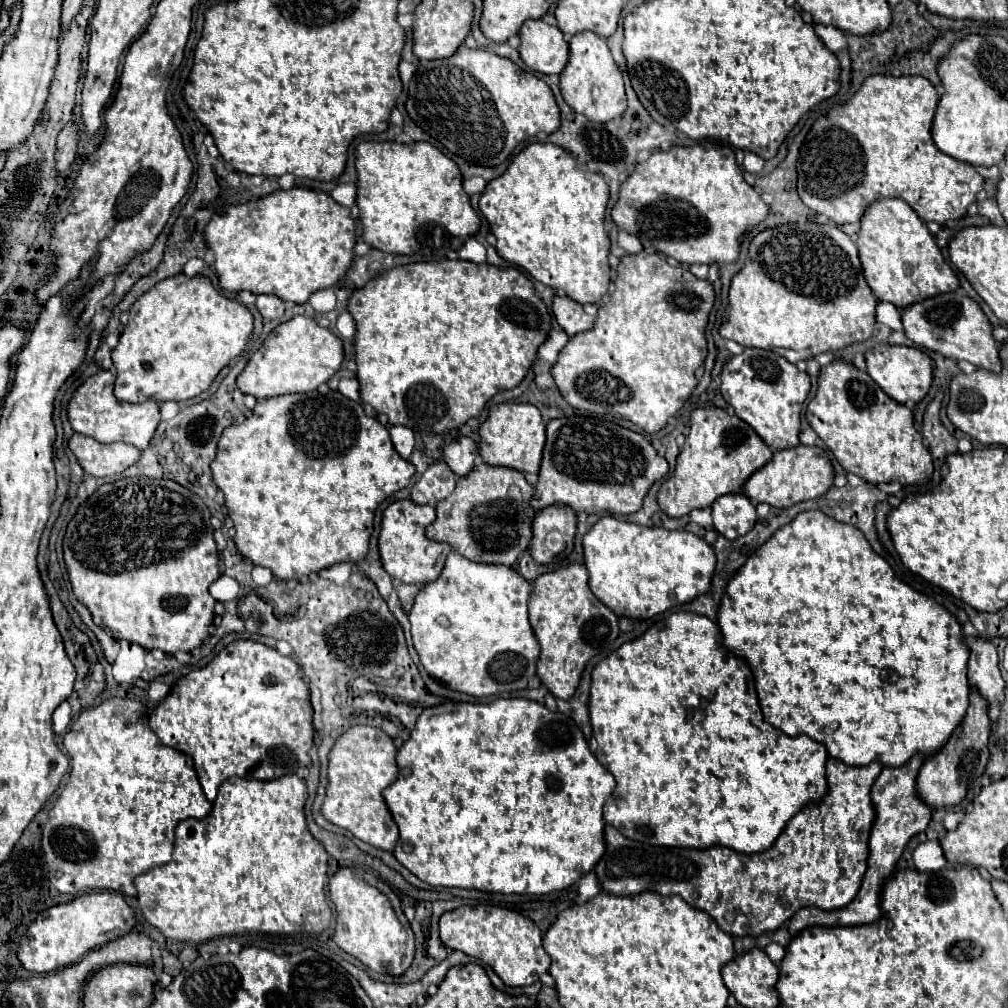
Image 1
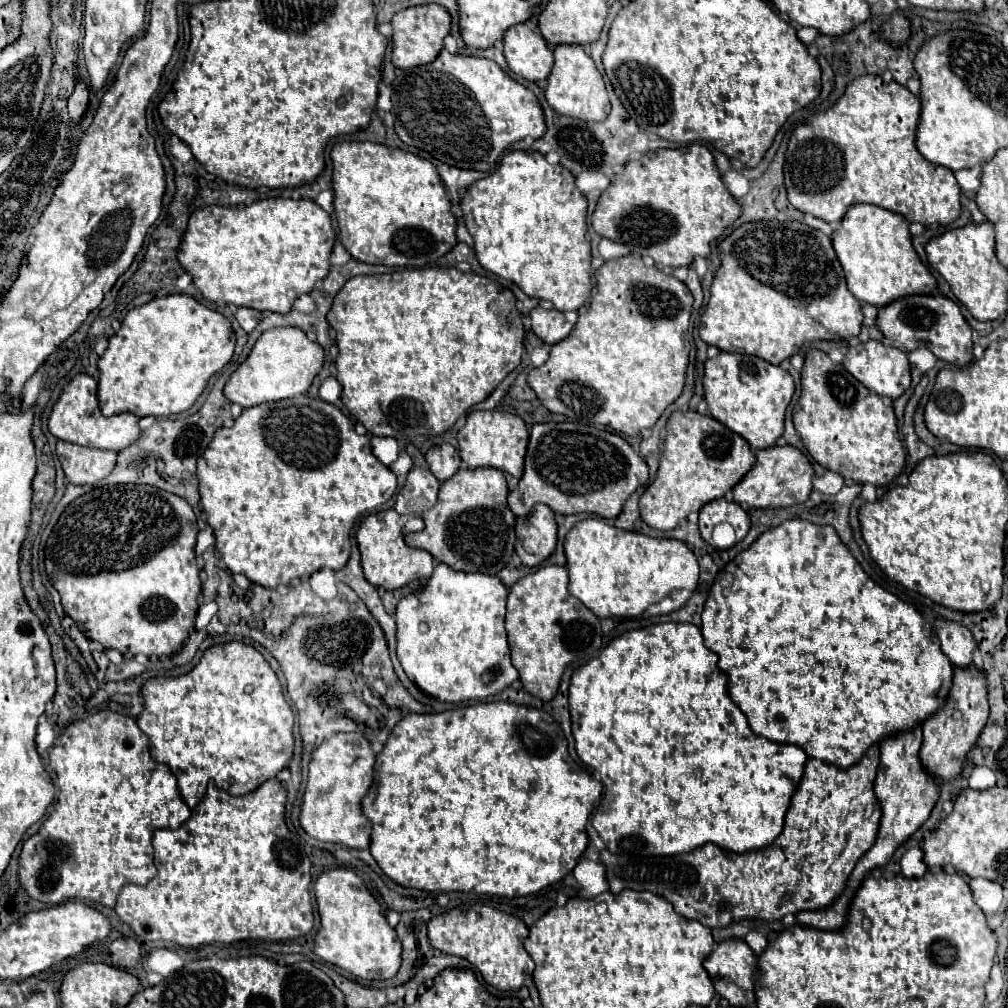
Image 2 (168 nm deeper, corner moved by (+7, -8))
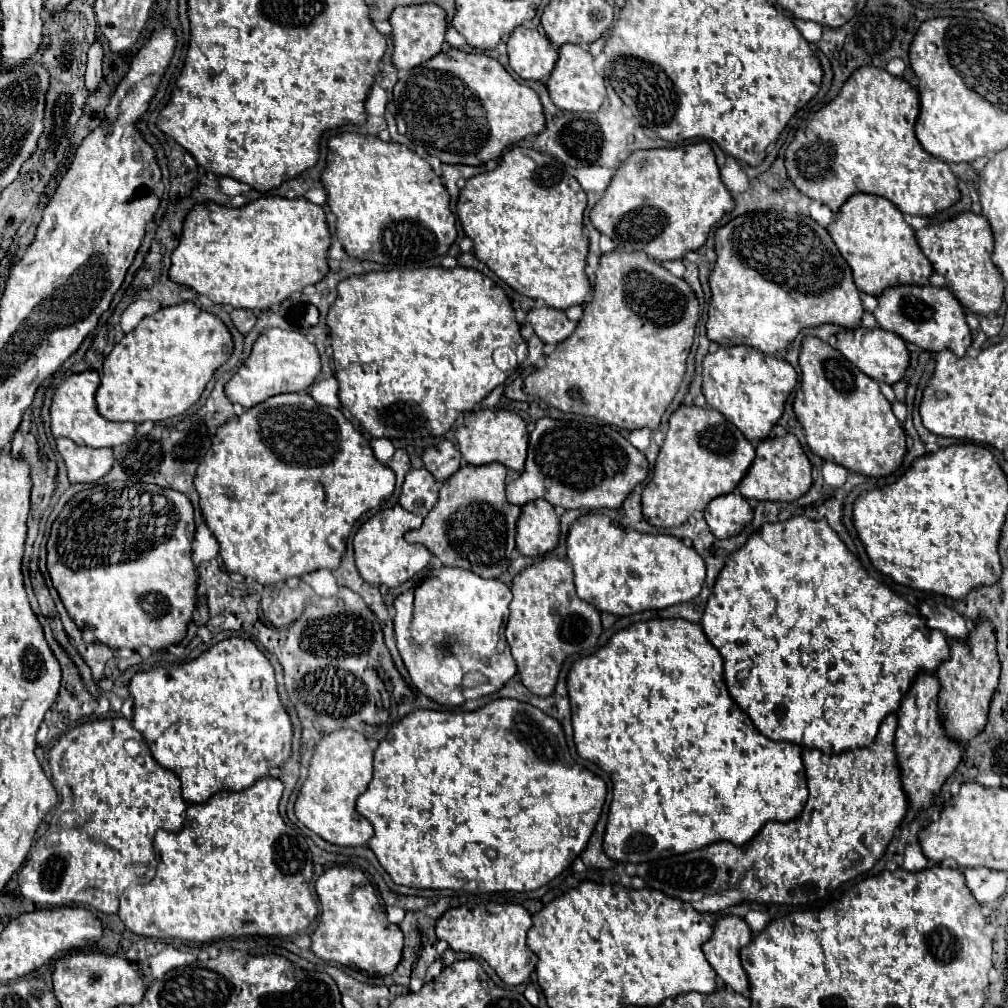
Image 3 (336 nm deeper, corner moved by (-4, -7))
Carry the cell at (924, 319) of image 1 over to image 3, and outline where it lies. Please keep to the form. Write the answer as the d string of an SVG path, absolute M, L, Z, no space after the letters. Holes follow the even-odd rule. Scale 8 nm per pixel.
M895 286L879 296L879 308L873 312L883 330L899 334L903 340L921 346L929 352L951 350L955 356L963 358L973 342L969 324L965 322L965 312L959 300L949 288L937 286Z

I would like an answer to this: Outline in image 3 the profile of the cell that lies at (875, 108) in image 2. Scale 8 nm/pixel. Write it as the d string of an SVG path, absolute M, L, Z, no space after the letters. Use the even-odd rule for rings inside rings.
M865 66L851 74L835 100L825 104L811 120L795 132L793 142L785 152L789 180L811 200L819 200L837 214L853 194L875 194L891 200L903 214L929 218L943 212L961 200L959 180L951 168L923 150L915 136L919 118L919 92L909 82L887 74L881 68Z

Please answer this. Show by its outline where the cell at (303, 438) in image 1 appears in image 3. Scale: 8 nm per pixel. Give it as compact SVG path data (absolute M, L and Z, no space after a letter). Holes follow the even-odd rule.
M303 392L303 394L273 396L273 398L265 400L259 406L253 406L253 408L245 410L243 416L225 422L217 430L217 434L213 438L213 444L211 444L211 450L207 452L207 458L197 468L195 488L201 496L201 510L203 510L203 516L207 520L207 526L211 528L211 532L215 534L215 538L221 546L219 554L223 556L225 568L229 572L249 576L259 584L271 586L271 584L285 582L291 576L303 576L303 574L309 574L309 572L321 570L321 568L337 570L339 564L341 564L341 558L345 556L347 538L349 538L355 522L361 518L361 514L365 514L371 508L381 506L387 498L391 498L391 494L395 490L395 472L375 458L375 454L371 450L371 442L363 436L363 432L353 428L353 424L343 416L343 412L339 408L323 406L323 404L315 402L307 392Z

